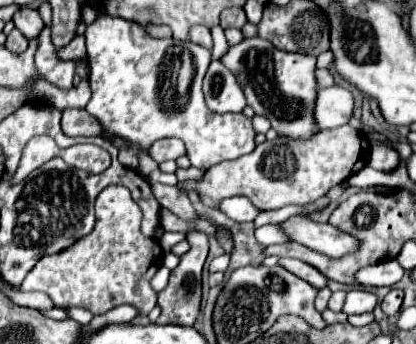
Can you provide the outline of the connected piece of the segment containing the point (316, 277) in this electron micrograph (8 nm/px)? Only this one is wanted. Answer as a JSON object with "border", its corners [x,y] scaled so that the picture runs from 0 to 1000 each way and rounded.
{"border":[[[675,750],[668,767],[695,785],[695,791],[709,797],[709,802],[719,802],[724,814],[743,820],[748,831],[762,831],[767,843],[786,831],[786,808],[781,808],[762,779],[752,779],[752,773],[743,773],[743,767],[724,756]]]}

